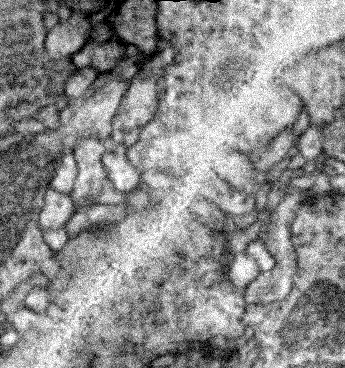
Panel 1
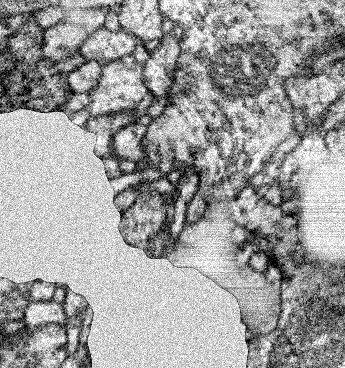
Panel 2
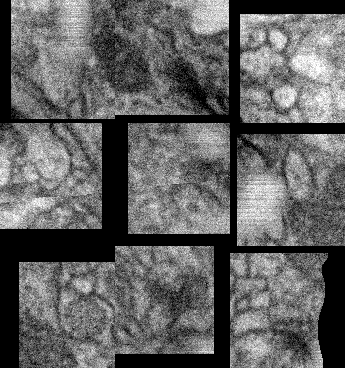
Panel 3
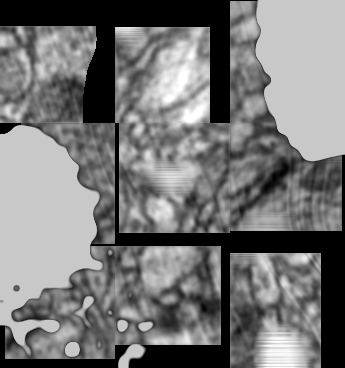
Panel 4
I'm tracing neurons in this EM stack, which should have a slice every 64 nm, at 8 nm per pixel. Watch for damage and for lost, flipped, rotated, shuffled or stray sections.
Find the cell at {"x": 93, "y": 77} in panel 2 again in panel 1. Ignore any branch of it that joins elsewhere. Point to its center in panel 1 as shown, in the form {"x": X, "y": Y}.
{"x": 77, "y": 85}

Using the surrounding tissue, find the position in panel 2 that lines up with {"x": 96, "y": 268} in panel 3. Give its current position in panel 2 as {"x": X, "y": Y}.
{"x": 241, "y": 262}

